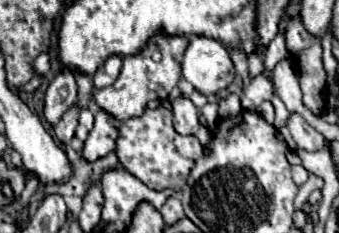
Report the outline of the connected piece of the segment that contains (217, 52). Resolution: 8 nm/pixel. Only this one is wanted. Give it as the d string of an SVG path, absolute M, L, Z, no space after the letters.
M194 35L182 61L182 75L202 95L212 95L234 81L234 65L228 49L220 41Z

